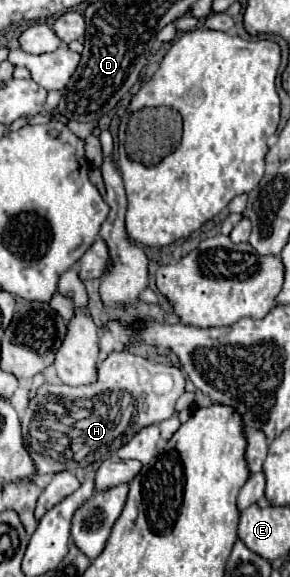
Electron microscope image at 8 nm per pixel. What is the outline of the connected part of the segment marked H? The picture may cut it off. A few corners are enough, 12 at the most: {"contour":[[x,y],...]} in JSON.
{"contour":[[111,353],[89,385],[43,383],[23,443],[51,475],[175,413],[185,371]]}

